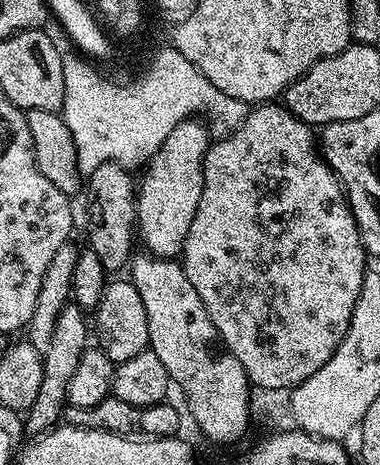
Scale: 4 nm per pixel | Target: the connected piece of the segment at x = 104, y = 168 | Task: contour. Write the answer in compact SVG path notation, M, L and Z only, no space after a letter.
M111 162L104 163L88 172L87 191L93 194L89 203L89 243L88 250L94 251L103 261L107 273L117 271L130 262L134 254L135 224L137 222L137 200L135 198L135 179L132 179L130 168L120 167Z

